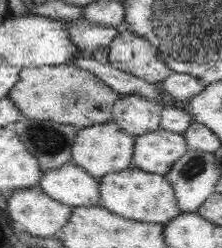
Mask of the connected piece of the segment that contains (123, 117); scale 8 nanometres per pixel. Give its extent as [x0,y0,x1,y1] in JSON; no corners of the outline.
[112,96,163,135]

